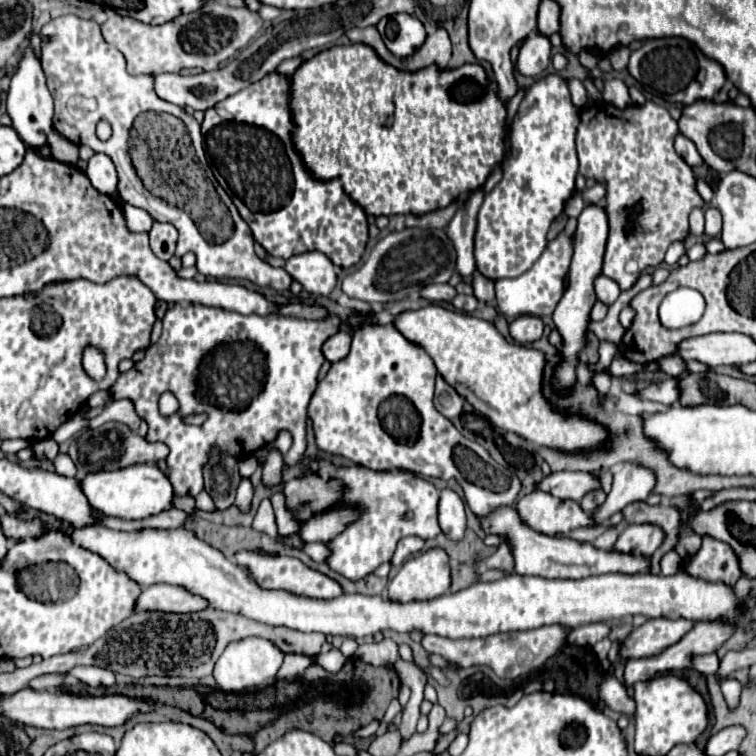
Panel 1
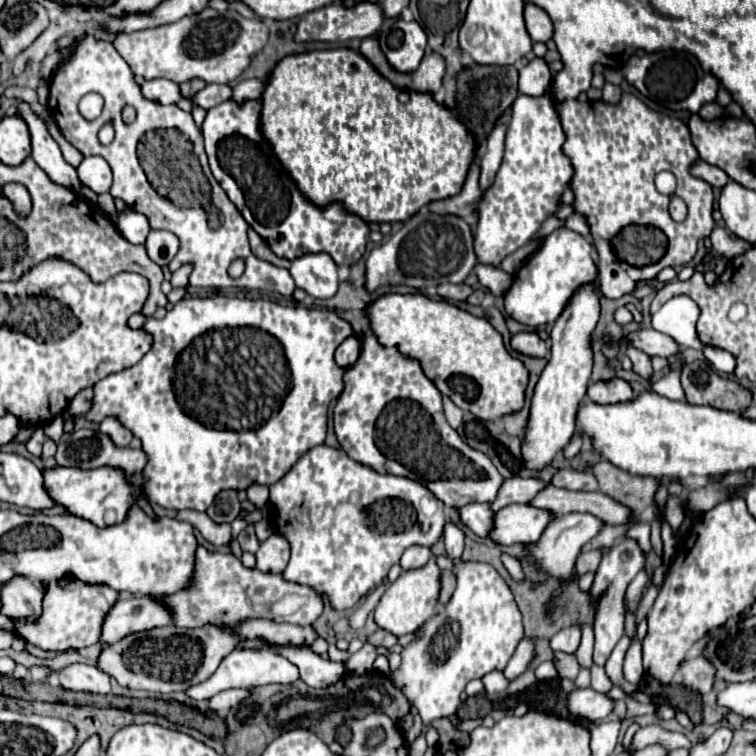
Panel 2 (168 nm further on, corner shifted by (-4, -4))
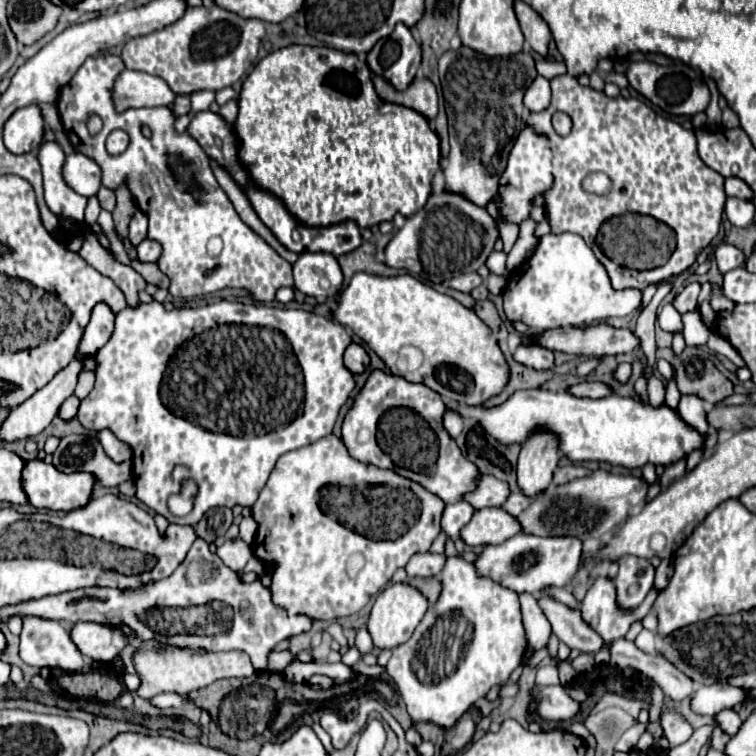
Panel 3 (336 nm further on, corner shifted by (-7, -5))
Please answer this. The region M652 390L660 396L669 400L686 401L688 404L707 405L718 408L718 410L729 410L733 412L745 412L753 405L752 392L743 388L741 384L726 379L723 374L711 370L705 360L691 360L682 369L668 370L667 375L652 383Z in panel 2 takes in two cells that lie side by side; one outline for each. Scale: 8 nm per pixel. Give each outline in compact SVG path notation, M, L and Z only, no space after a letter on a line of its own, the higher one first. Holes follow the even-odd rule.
M705 360L687 362L680 369L680 384L688 404L742 413L754 403L751 391L711 370Z
M680 369L668 370L667 375L652 383L652 390L660 396L669 400L684 401L685 394L682 393L680 384Z

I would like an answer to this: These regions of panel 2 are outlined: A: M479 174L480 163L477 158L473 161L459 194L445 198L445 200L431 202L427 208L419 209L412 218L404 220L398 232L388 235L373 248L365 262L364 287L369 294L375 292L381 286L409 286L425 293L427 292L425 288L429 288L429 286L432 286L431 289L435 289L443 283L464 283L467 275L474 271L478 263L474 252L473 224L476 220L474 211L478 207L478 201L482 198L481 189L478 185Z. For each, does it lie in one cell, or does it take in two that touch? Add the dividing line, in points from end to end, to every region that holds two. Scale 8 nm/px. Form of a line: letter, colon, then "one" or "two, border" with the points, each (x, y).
A: two, border (426, 208), (432, 213), (460, 216), (472, 224)

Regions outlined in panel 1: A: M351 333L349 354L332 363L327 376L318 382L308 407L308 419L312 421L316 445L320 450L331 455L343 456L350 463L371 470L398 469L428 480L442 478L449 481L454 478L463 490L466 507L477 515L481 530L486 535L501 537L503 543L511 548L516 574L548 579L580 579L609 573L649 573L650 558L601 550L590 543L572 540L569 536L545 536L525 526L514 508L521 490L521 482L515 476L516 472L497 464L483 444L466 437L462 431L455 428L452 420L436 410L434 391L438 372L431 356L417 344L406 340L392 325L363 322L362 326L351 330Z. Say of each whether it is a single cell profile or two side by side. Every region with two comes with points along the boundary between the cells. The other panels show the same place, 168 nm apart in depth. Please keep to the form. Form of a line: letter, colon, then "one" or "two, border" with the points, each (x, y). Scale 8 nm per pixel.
A: two, border (513, 507), (499, 505), (487, 513), (477, 515)

